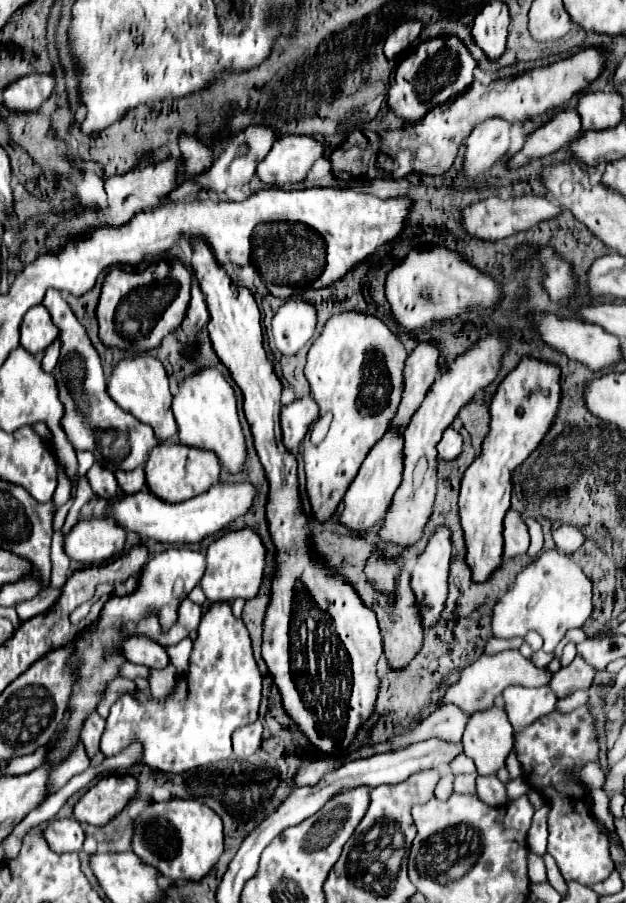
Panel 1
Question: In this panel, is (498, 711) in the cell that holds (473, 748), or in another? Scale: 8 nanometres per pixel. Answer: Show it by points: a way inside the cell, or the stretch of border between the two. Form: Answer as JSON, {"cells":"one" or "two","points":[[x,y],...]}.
{"cells":"one","points":[[488,731]]}

